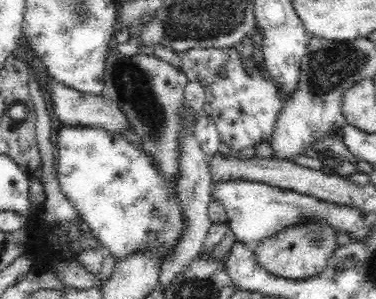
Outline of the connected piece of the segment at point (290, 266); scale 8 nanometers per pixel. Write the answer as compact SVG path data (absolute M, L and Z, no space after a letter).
M305 217L263 238L253 247L254 256L259 266L273 276L292 281L313 278L325 270L327 261L338 250L337 231L327 218Z

